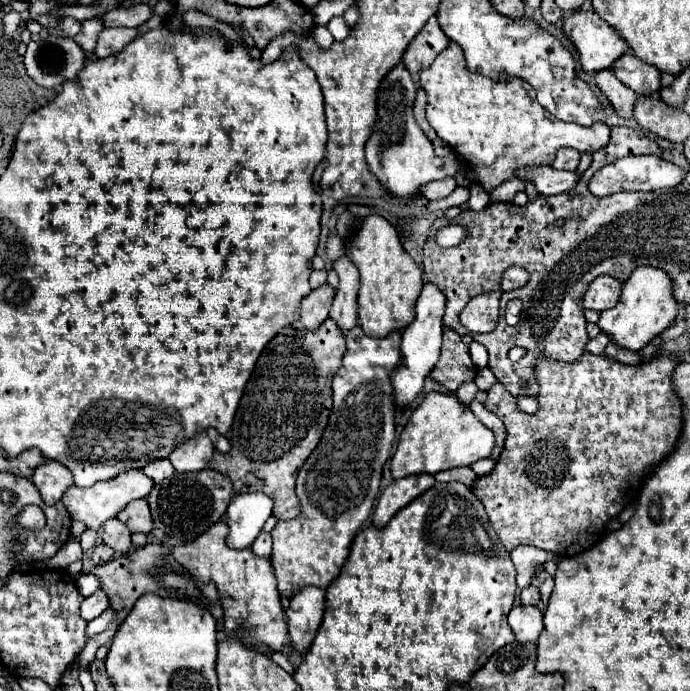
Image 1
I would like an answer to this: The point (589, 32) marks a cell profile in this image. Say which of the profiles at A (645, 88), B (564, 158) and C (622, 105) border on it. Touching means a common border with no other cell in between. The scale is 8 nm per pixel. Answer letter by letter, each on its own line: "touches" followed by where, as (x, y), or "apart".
A: touches (619, 57)
B: apart
C: touches (603, 69)

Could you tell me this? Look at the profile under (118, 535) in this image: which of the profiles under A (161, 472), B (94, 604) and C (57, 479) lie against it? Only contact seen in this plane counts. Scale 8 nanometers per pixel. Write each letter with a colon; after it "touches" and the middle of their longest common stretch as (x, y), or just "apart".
A: apart
B: apart
C: apart

